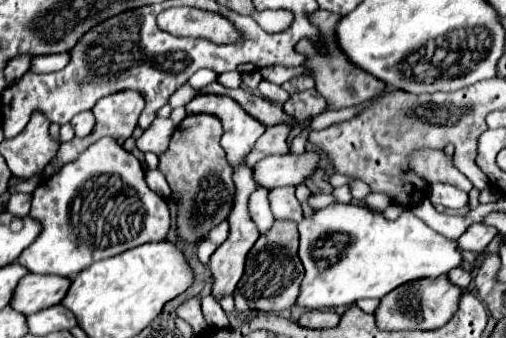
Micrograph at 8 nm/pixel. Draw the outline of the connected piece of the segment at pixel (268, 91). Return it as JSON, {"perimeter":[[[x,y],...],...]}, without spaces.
{"perimeter":[[[262,81],[260,87],[258,87],[258,91],[260,91],[260,95],[264,99],[268,99],[272,103],[278,103],[278,105],[282,105],[284,101],[288,101],[288,97],[290,97],[282,87],[278,87],[278,85],[270,83],[270,81]]]}

